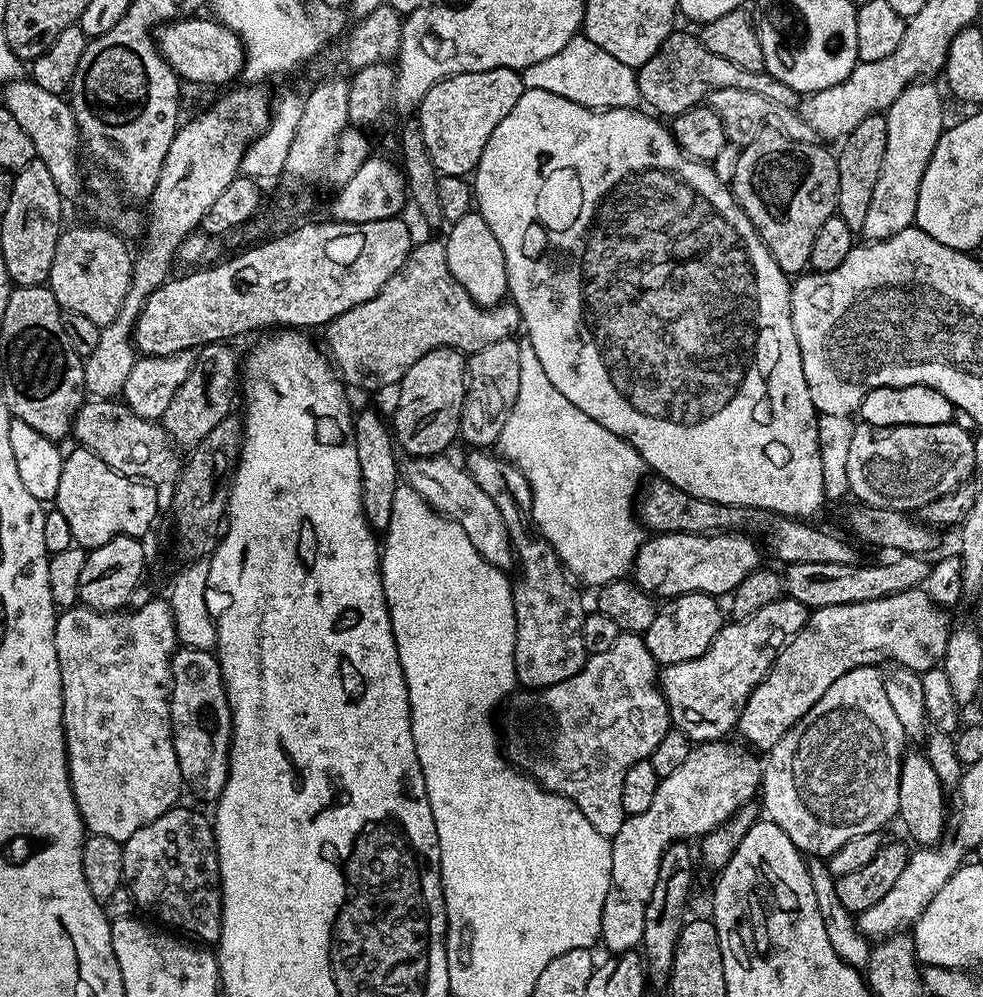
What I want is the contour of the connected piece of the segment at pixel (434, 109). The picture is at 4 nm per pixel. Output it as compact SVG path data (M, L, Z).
M514 68L467 72L439 80L424 95L418 109L422 138L426 138L426 150L430 150L436 171L442 176L467 177L475 173L490 134L514 110L514 102L524 89L521 73Z

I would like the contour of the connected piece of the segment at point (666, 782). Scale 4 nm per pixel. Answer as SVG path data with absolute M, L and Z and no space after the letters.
M727 739L697 743L690 758L686 758L686 762L682 762L682 766L674 770L674 774L661 779L658 794L654 794L654 803L642 810L642 814L625 816L622 830L618 830L618 834L611 837L612 888L606 894L600 923L600 940L609 948L609 953L631 952L641 947L642 930L646 927L646 902L650 902L650 894L654 894L654 882L658 882L658 862L662 862L662 854L666 849L677 842L692 842L703 838L707 832L729 820L742 805L749 803L755 797L752 796L755 792L757 795L761 791L761 757L756 757L759 755L743 743L728 743Z

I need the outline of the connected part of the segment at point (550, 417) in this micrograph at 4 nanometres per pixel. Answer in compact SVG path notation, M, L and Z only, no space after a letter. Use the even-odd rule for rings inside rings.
M527 338L520 340L518 363L522 366L522 374L518 378L518 398L500 435L499 455L511 460L512 465L528 477L528 484L532 487L533 509L564 512L564 540L570 547L580 548L581 578L593 580L596 586L603 586L609 580L619 580L631 573L636 553L645 541L640 536L638 512L634 507L634 494L639 493L646 480L646 476L640 473L642 461L638 450L625 444L623 436L615 436L610 434L610 430L600 428L590 414L582 414L578 406L570 404L567 398L558 394L554 382L546 378L546 370L542 370L542 362L538 362L538 354L534 354L534 346L530 346Z

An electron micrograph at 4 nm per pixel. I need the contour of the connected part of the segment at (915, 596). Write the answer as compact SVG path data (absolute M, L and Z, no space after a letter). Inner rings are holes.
M923 587L902 590L870 602L815 609L802 630L776 655L770 670L750 694L740 712L739 739L756 750L772 749L842 674L855 668L891 662L922 673L937 667L946 654L950 631L947 615L941 605L924 593Z

